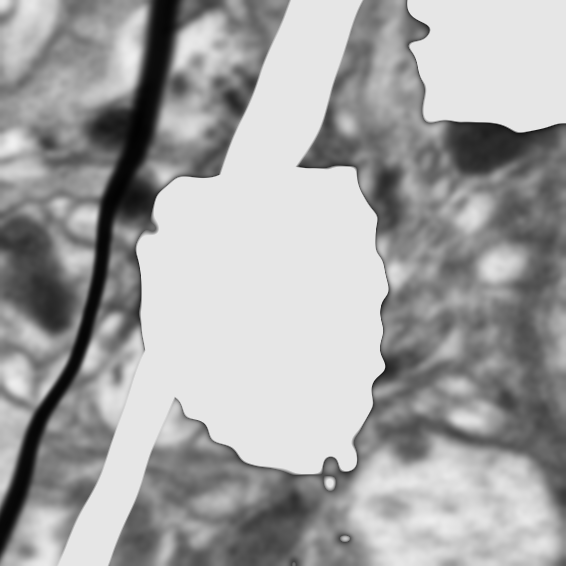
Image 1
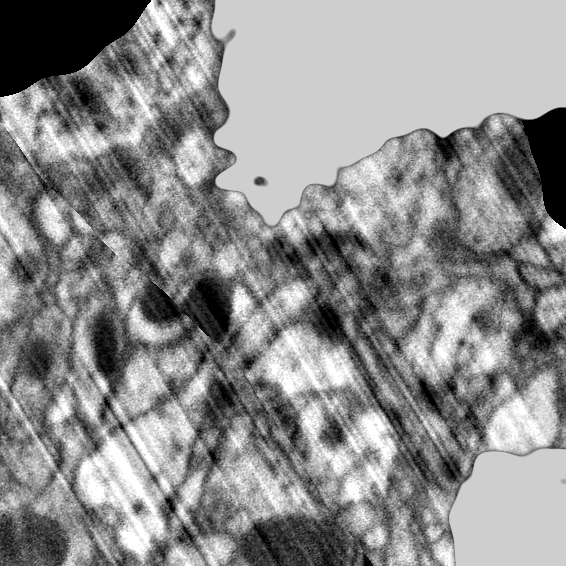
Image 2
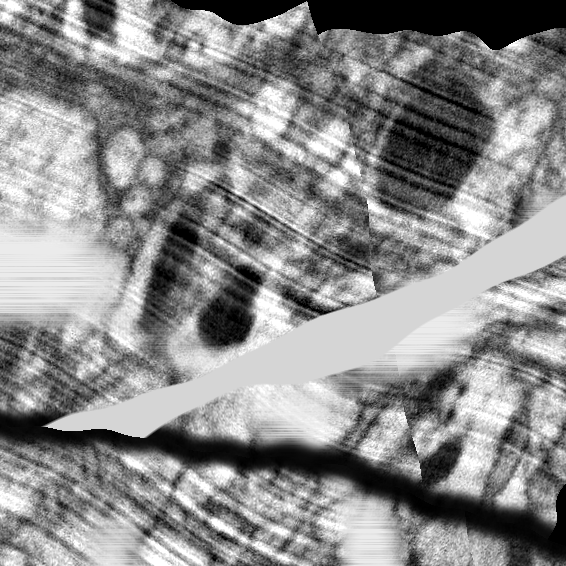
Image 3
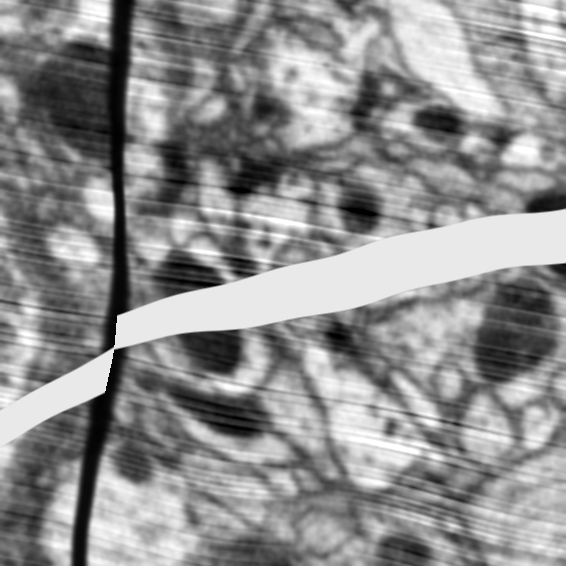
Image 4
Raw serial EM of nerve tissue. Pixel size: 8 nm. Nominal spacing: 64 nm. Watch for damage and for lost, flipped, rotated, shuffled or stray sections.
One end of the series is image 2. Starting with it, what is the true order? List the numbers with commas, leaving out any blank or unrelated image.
2, 4, 1, 3

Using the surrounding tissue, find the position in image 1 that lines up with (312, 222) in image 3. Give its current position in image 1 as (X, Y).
(422, 233)

